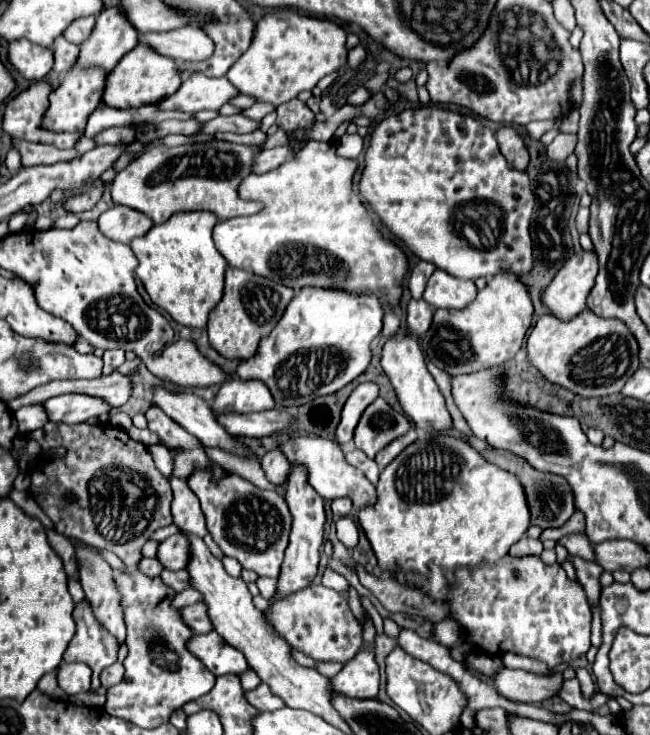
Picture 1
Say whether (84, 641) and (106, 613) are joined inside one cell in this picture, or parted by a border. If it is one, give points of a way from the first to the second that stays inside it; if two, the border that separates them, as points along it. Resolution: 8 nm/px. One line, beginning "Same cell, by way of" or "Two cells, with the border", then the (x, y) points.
Two cells, with the border (86, 600), (89, 602), (97, 621), (104, 627), (104, 630), (108, 631), (108, 634), (112, 635), (112, 638), (116, 639), (118, 646)

